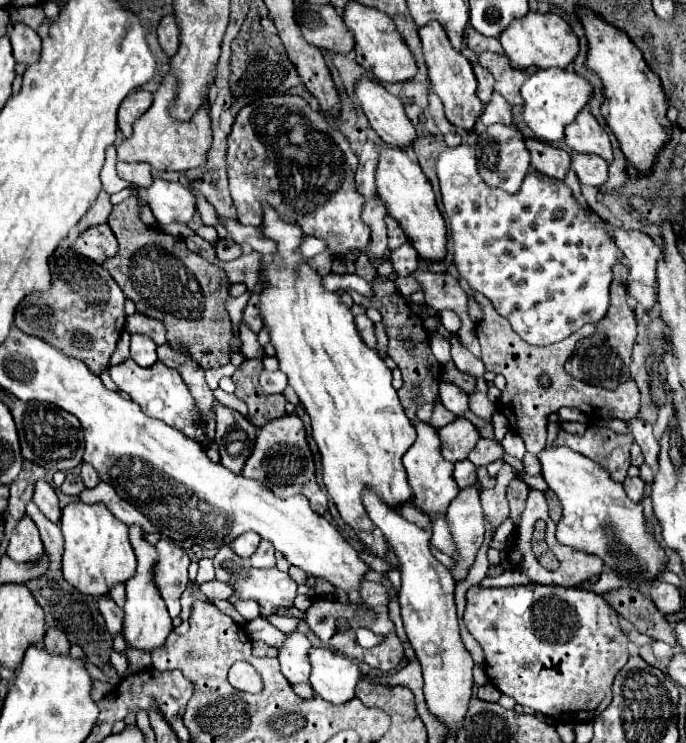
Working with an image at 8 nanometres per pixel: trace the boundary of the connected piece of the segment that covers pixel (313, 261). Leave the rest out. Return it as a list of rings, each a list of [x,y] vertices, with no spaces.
[[[319,253],[319,255],[315,255],[315,257],[311,257],[311,259],[307,259],[305,263],[309,265],[309,267],[313,267],[321,277],[325,277],[325,275],[329,275],[331,273],[331,255],[327,255],[327,253]]]

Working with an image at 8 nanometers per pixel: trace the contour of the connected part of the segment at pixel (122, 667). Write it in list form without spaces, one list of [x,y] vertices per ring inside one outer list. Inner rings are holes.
[[[113,650],[110,655],[110,661],[112,667],[117,671],[117,673],[121,676],[124,676],[128,669],[126,654]]]

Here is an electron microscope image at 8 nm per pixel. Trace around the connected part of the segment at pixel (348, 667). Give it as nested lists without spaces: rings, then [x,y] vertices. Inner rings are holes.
[[[311,647],[307,657],[311,663],[309,683],[319,697],[323,697],[331,703],[345,703],[355,697],[355,685],[361,679],[361,675],[359,675],[359,667],[351,659],[347,659],[343,655],[335,655],[331,649],[325,649],[325,647]]]

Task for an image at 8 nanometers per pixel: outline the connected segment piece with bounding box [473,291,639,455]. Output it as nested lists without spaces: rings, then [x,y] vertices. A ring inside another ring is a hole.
[[[473,291],[473,295],[477,297],[477,301],[481,303],[483,313],[485,313],[483,321],[477,323],[477,337],[479,337],[481,351],[483,351],[481,361],[485,363],[487,371],[501,373],[507,379],[507,385],[501,391],[501,397],[497,401],[497,409],[509,419],[511,429],[521,435],[529,453],[537,455],[539,451],[543,451],[543,447],[547,445],[547,417],[551,413],[559,411],[561,407],[575,407],[575,409],[581,409],[585,415],[597,415],[601,419],[617,417],[623,421],[633,421],[637,417],[639,389],[633,379],[629,379],[627,383],[621,383],[617,389],[609,391],[603,387],[591,387],[583,381],[575,381],[563,369],[565,361],[571,357],[571,353],[575,349],[575,343],[579,339],[595,333],[593,325],[585,325],[571,337],[567,337],[561,343],[555,343],[551,347],[535,347],[535,345],[527,345],[523,339],[519,339],[513,333],[509,321],[495,311],[495,307],[491,305],[491,301],[487,301],[487,297],[483,297],[475,291]],[[541,373],[549,375],[551,387],[547,387],[547,389],[539,387],[537,377]]]

